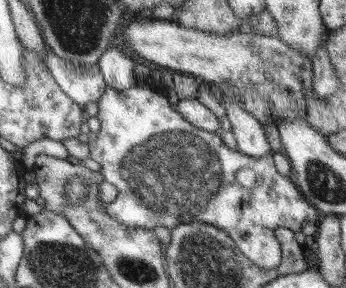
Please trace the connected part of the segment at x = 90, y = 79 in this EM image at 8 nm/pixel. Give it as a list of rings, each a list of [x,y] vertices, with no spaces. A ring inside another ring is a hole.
[[[44,48],[44,53],[47,69],[68,98],[80,106],[97,103],[107,87],[97,65],[85,65],[82,71],[78,71],[66,59],[55,55],[50,48]]]

